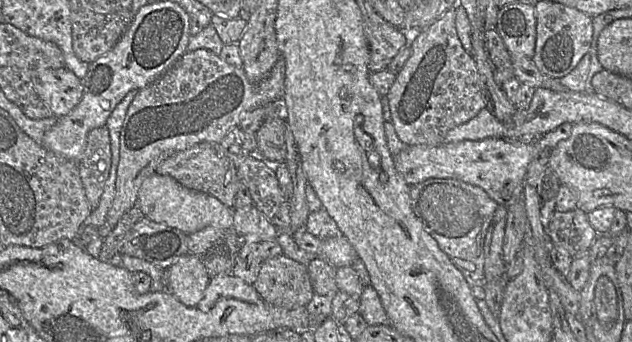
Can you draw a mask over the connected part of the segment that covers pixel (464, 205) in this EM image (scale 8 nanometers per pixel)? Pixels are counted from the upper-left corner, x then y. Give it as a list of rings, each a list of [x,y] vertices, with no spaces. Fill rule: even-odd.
[[[432,178],[410,186],[410,205],[424,230],[447,254],[469,286],[484,287],[484,244],[499,204],[479,186],[453,178]]]

